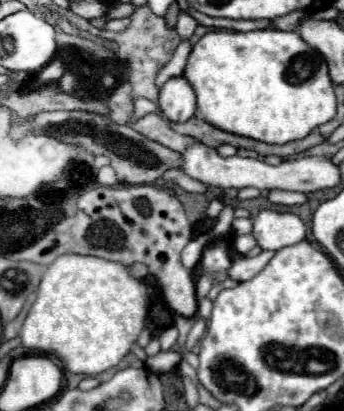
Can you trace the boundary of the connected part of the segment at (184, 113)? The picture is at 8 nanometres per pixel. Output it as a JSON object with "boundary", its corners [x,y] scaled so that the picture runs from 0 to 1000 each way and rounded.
{"boundary":[[[509,185],[480,200],[462,224],[462,258],[497,297],[538,297],[567,277],[567,224],[538,185]]]}

